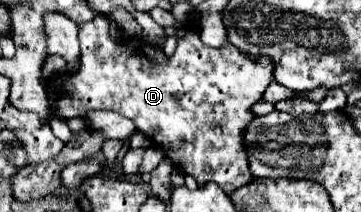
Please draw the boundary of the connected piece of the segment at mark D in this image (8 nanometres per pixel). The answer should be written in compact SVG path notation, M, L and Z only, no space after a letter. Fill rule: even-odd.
M95 17L95 21L87 21L83 25L79 25L79 41L81 41L81 65L79 65L79 71L75 73L61 73L61 75L55 75L53 79L47 79L47 99L51 101L51 115L55 117L61 117L61 119L71 119L71 117L85 117L89 111L115 111L115 113L121 113L123 117L131 119L137 127L137 131L141 131L143 135L153 139L157 145L161 145L161 149L165 153L169 153L171 157L169 159L175 159L173 155L177 151L183 151L183 157L179 157L179 163L175 163L177 167L181 167L187 175L193 175L195 181L199 185L205 185L207 181L215 181L227 195L231 195L235 189L247 185L253 181L253 175L251 175L251 169L249 169L249 161L247 161L247 149L243 145L243 129L247 129L247 125L255 119L255 115L251 113L251 107L263 99L263 93L265 89L269 87L269 83L273 81L273 61L269 57L251 57L239 49L235 49L235 45L227 43L225 47L209 47L201 41L199 37L199 29L197 27L189 27L187 33L179 39L177 43L177 49L171 57L167 57L163 53L163 45L149 45L149 51L145 49L145 45L131 45L127 41L113 41L109 37L109 21L105 17Z

